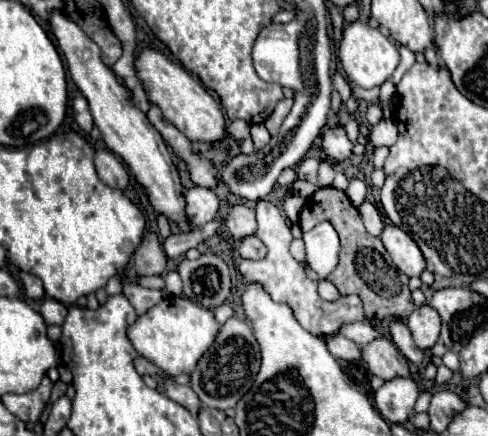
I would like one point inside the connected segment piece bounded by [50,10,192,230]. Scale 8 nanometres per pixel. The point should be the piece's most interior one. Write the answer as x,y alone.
126,131

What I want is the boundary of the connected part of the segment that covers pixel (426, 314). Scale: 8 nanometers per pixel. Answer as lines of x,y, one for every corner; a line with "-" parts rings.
428,304
416,308
408,316
406,324
412,332
412,338
414,338
416,346
422,348
422,350
430,350
436,344
436,340
440,338
440,316

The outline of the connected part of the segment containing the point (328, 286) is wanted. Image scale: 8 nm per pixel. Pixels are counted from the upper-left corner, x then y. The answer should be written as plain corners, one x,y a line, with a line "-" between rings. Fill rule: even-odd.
322,280
322,282
318,284
318,292
320,292
320,296
322,296
324,300
338,300
338,298
340,298
340,292
338,292
336,286
334,286
332,282
328,282
328,280

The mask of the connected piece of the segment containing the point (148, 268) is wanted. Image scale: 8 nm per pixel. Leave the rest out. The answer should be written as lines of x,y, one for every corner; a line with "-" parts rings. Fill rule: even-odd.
148,232
134,254
134,268
138,276
158,276
166,270
166,254
154,232

